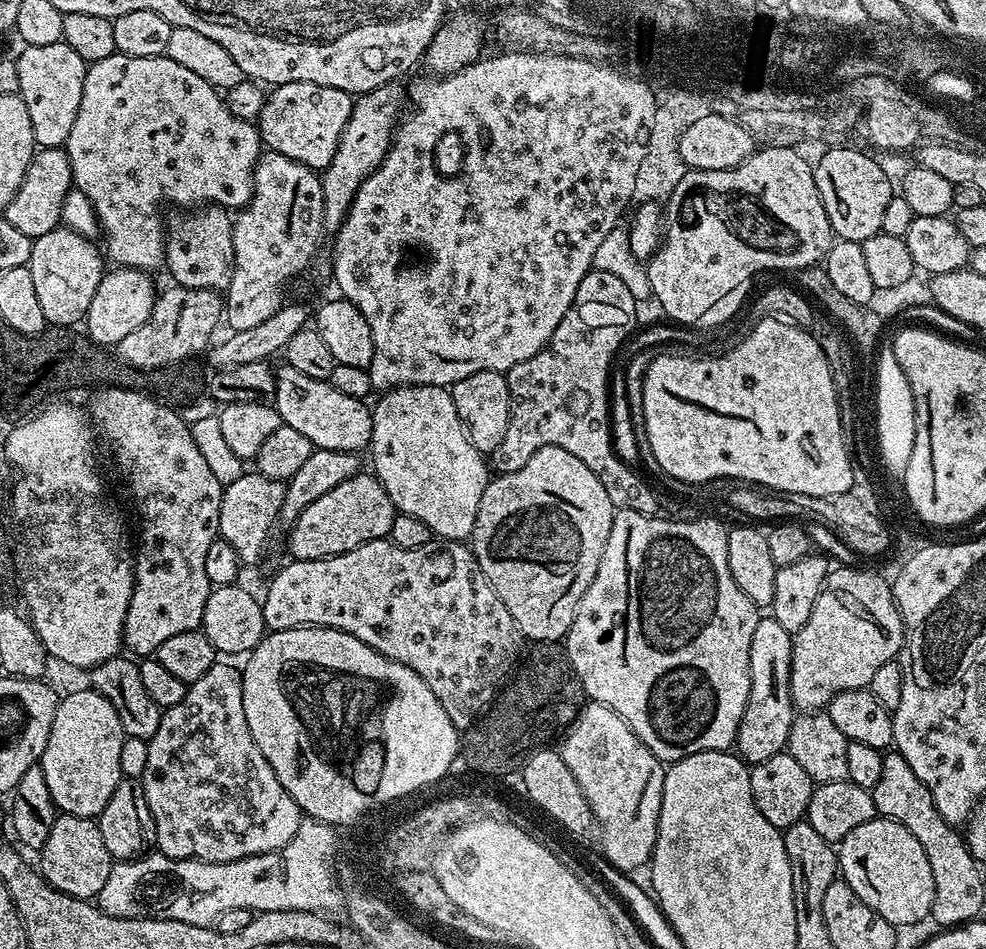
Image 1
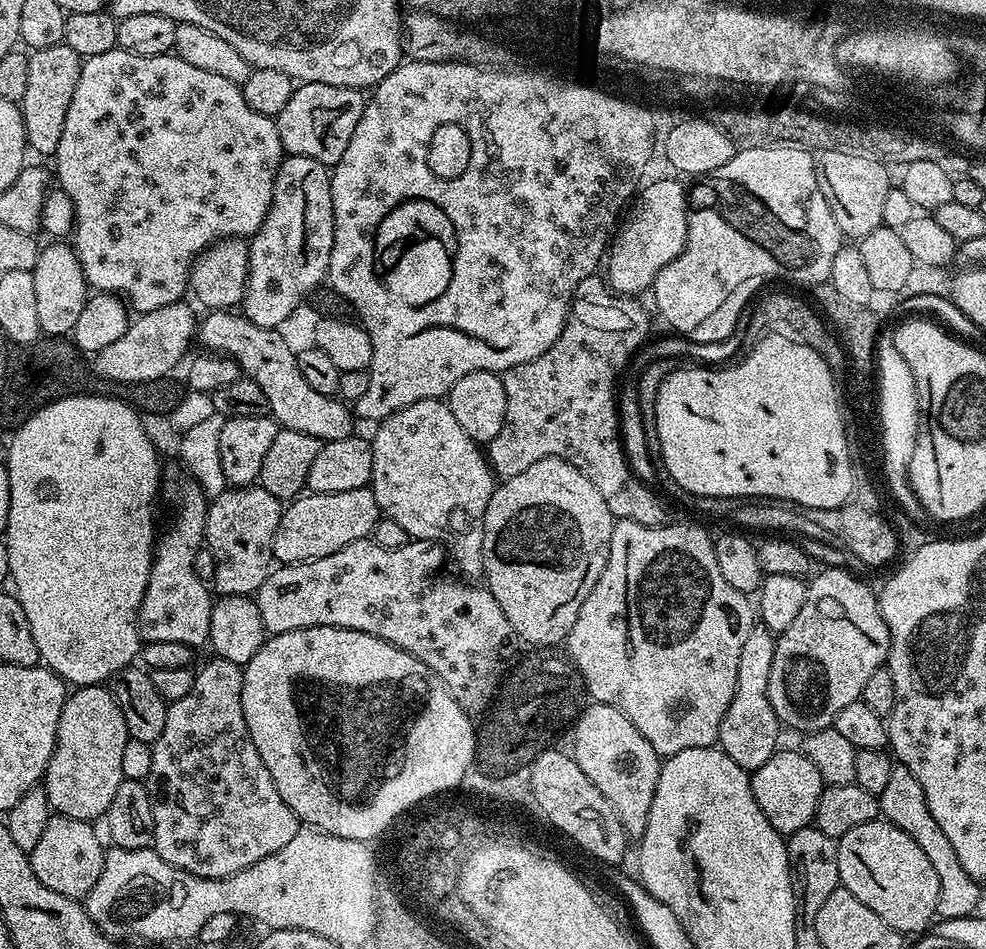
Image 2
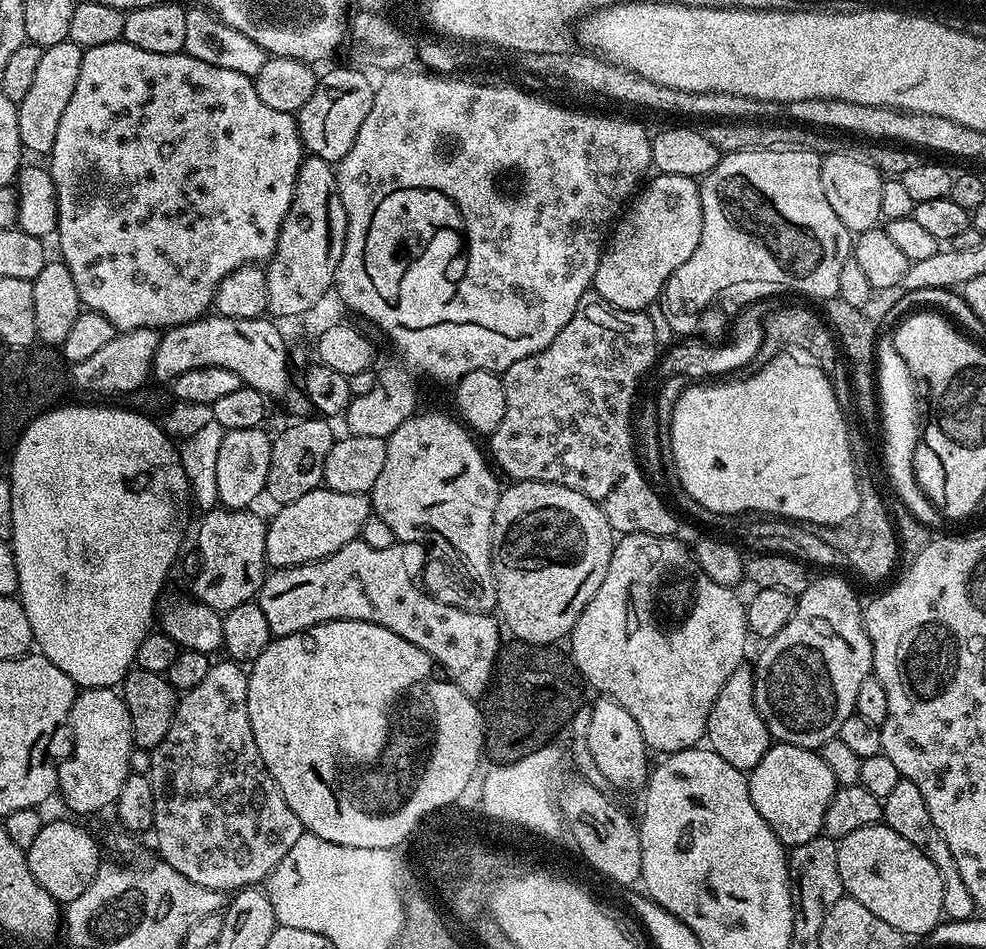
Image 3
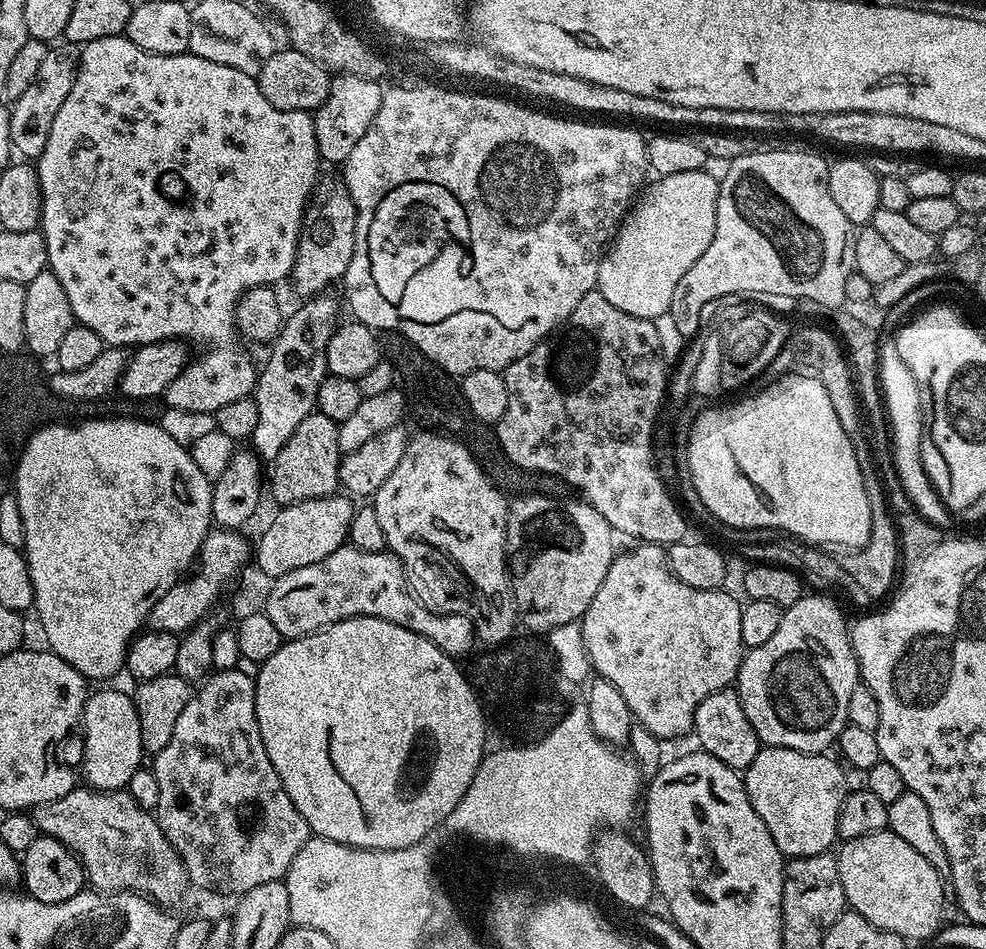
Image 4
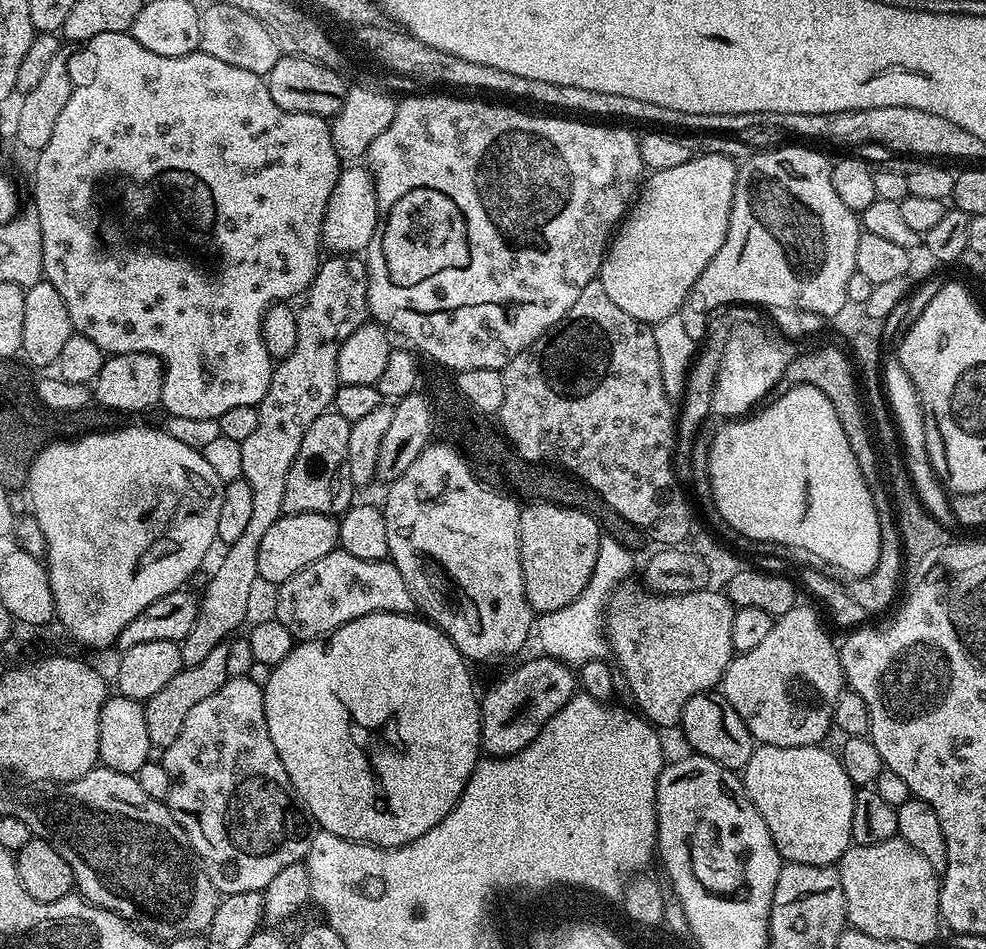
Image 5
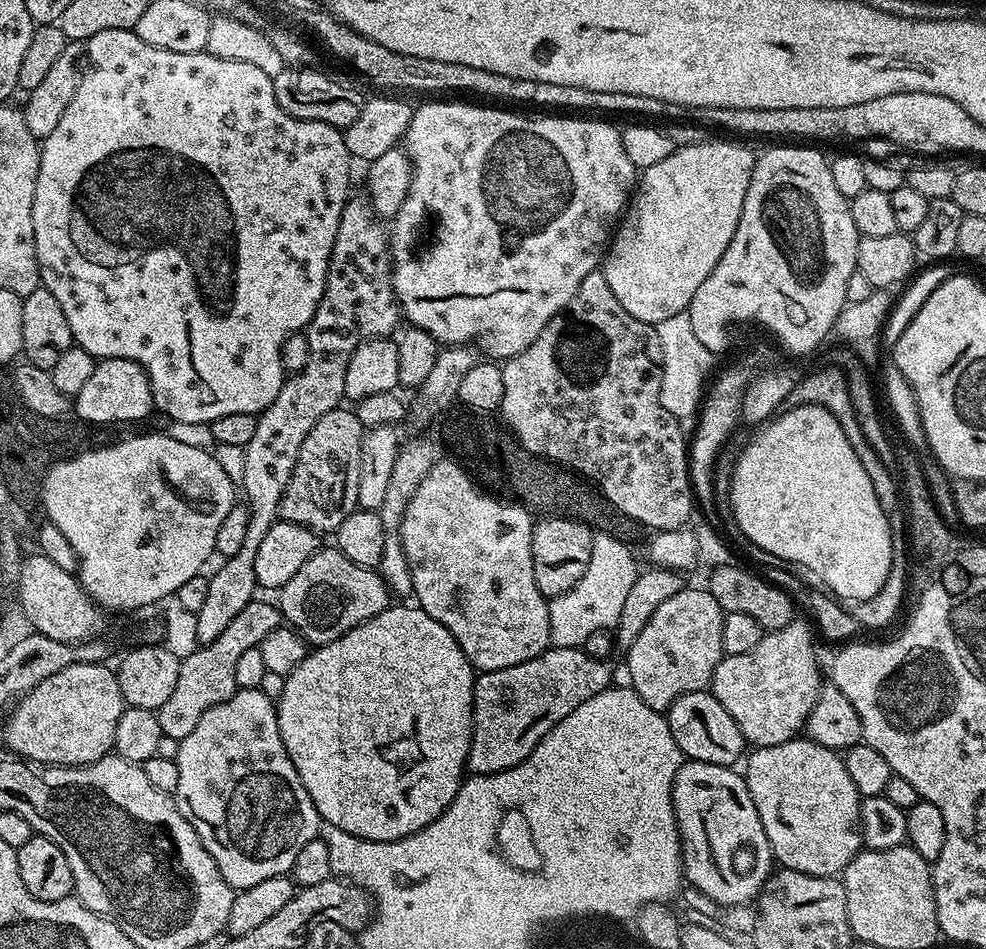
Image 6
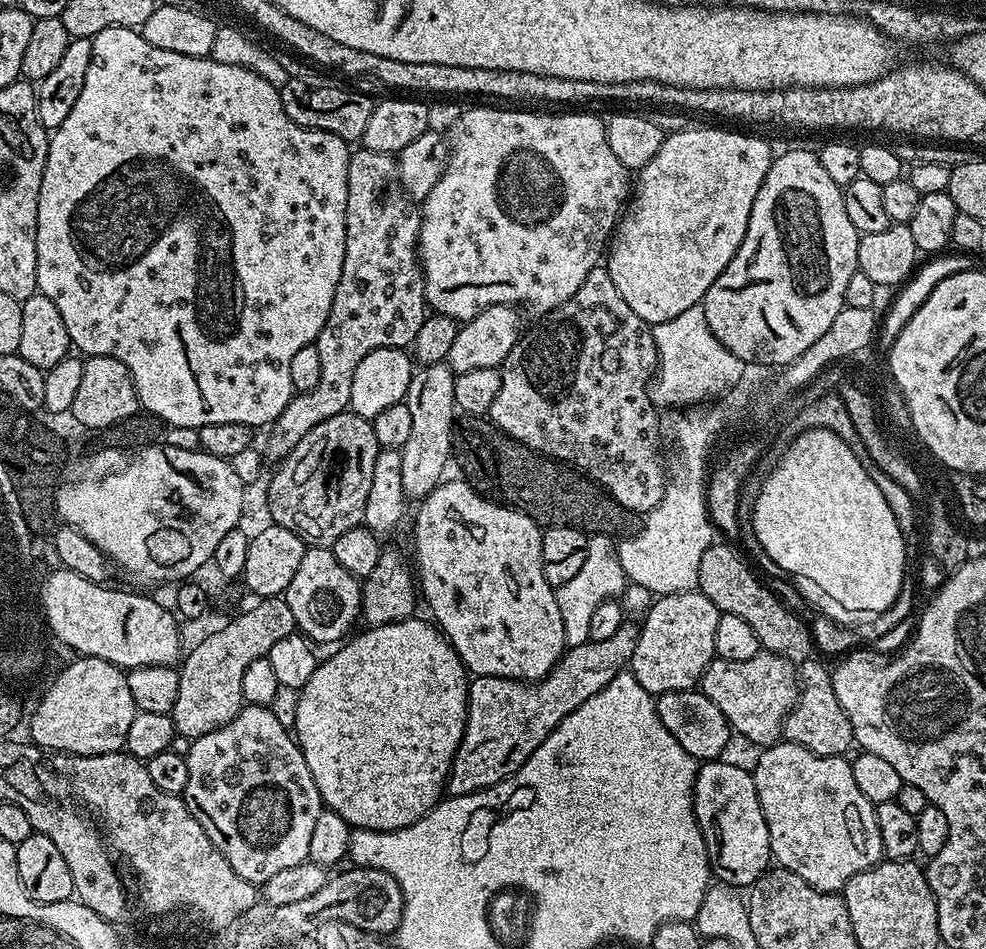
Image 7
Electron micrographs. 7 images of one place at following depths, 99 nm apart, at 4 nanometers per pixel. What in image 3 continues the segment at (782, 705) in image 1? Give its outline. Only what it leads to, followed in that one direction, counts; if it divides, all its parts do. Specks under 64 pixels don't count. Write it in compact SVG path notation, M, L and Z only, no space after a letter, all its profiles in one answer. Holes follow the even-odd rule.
M742 666L726 678L720 687L718 698L708 715L707 747L718 754L730 766L751 770L762 762L762 754L770 746L768 727L756 705L756 674L751 667Z

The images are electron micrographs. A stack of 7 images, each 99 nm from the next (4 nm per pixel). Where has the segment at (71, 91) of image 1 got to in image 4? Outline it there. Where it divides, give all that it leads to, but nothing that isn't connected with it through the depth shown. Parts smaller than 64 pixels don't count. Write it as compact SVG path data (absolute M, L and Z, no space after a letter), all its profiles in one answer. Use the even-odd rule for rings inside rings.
M64 42L59 46L49 47L46 59L38 69L34 82L30 82L29 88L17 100L11 101L8 113L10 142L17 153L21 152L24 155L21 157L38 158L42 150L46 150L46 142L50 138L50 126L54 126L54 117L58 115L58 110L62 110L66 94L70 94L74 86L79 67L80 52L77 45Z

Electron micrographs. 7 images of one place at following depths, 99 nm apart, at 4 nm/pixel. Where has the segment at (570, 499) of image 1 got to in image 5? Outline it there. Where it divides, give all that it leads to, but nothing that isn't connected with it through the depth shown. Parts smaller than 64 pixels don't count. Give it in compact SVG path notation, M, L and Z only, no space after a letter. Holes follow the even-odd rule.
M528 502L520 509L520 557L522 558L522 578L526 598L530 602L533 613L539 614L550 610L562 610L562 606L570 606L582 590L586 590L586 582L590 582L590 574L594 574L594 562L598 562L598 542L602 529L591 512L583 508L563 508L557 504Z

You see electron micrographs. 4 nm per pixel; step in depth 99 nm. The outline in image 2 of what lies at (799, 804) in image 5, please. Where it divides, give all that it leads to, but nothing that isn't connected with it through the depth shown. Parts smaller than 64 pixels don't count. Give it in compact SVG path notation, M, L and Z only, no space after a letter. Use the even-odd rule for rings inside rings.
M778 750L760 768L751 773L752 789L758 806L762 806L762 814L766 814L766 822L774 826L781 834L791 834L809 827L816 819L818 798L824 793L826 783L818 767L803 751L784 752Z

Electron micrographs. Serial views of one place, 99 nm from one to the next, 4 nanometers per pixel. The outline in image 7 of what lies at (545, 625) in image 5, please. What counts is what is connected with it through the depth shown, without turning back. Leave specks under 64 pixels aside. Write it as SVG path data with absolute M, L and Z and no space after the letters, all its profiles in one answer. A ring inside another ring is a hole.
M588 536L588 557L582 562L582 570L570 578L570 582L556 588L558 610L562 613L562 628L566 630L566 645L584 644L589 640L590 621L594 610L607 600L619 597L626 587L618 544L611 536Z

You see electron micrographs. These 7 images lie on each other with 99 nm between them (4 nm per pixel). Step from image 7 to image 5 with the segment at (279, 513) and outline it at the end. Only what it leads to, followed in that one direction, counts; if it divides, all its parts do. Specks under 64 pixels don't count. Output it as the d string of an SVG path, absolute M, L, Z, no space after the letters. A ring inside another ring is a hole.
M335 410L323 412L306 430L302 444L298 446L298 454L294 454L294 462L290 466L290 474L286 474L286 491L282 493L282 510L285 514L326 514L339 517L347 508L352 507L354 485L348 469L348 446L352 425Z

